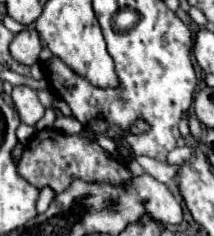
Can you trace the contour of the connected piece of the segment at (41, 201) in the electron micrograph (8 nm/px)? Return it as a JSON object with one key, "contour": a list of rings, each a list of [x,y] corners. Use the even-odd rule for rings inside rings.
{"contour":[[[44,187],[40,190],[40,195],[36,205],[38,214],[44,213],[48,209],[54,196],[55,194],[50,187]]]}

